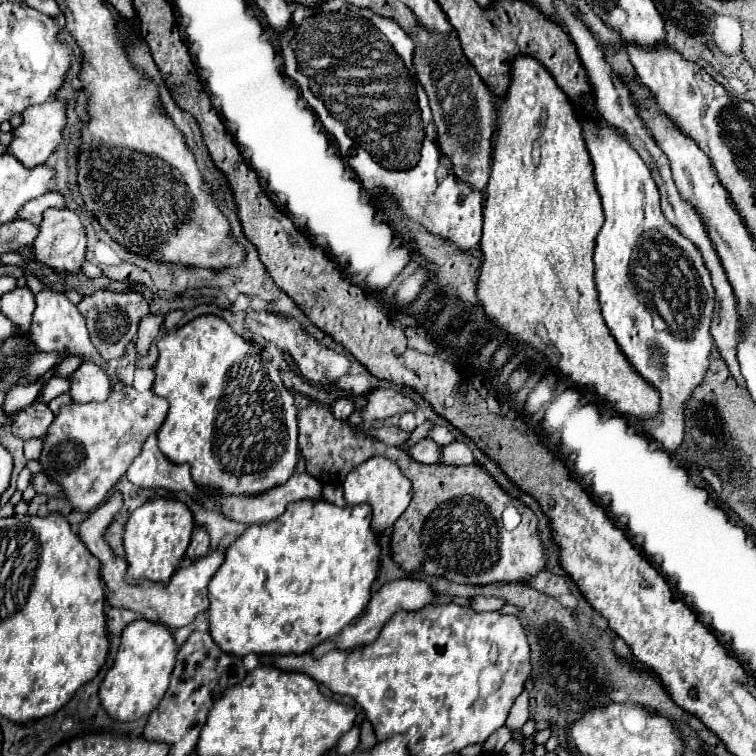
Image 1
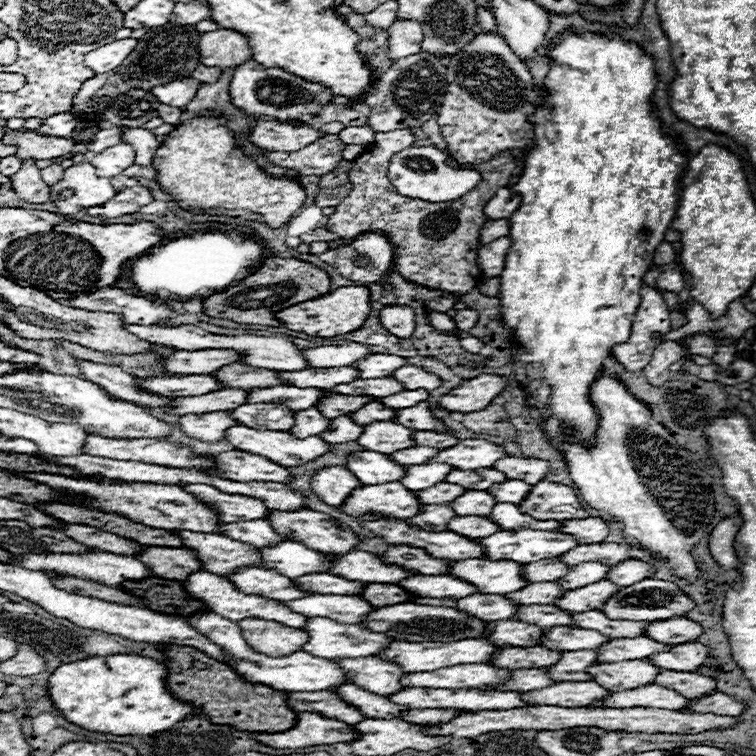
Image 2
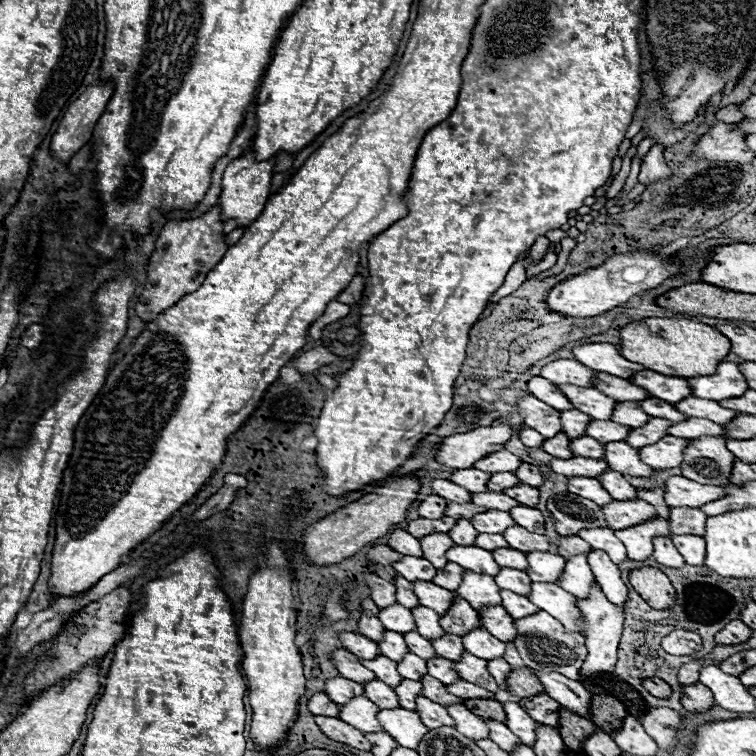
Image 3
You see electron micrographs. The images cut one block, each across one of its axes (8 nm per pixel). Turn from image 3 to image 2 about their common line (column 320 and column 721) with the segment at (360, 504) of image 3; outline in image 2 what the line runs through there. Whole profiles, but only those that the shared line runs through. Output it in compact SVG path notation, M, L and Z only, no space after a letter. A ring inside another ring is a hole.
M736 514L736 516L728 516L720 520L710 532L708 550L712 558L726 570L738 568L738 558L734 552L734 536L740 530L740 526L742 526L742 518Z

